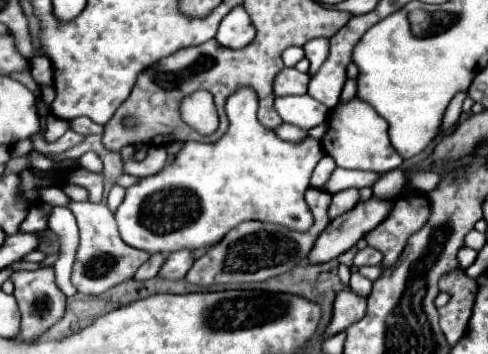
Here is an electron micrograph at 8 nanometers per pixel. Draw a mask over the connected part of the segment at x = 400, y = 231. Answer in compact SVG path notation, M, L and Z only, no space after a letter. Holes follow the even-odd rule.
M411 192L409 198L397 198L387 218L375 230L365 234L367 244L383 252L383 266L391 266L395 262L403 252L407 238L427 224L429 212L429 200L419 196L419 192ZM411 196L417 204L413 204Z

